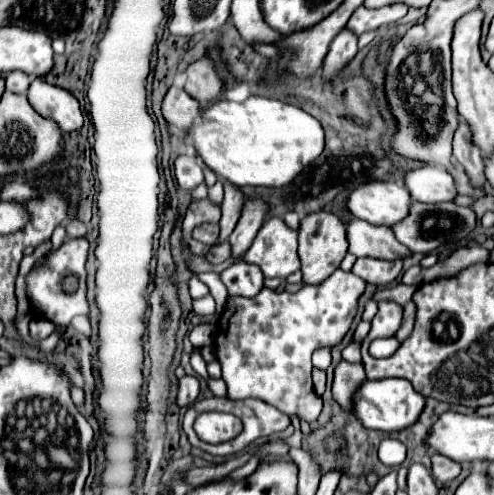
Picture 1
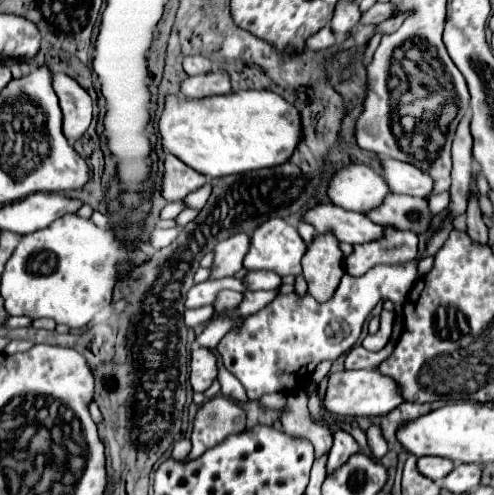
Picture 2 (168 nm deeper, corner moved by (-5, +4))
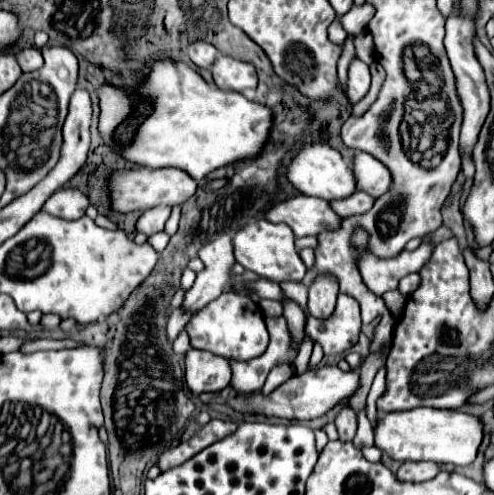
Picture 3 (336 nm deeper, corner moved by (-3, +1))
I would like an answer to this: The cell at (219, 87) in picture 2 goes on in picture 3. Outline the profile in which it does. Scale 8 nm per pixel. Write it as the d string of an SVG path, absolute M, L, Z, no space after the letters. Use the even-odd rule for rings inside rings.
M220 55L212 67L214 81L220 89L234 89L234 91L246 91L256 89L258 85L258 73L256 67L248 61Z

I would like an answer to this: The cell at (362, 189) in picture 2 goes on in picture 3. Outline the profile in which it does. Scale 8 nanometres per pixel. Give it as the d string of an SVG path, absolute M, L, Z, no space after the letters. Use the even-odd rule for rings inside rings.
M304 143L286 165L286 179L304 195L320 197L324 201L344 199L356 191L352 169L344 163L342 155L326 143Z

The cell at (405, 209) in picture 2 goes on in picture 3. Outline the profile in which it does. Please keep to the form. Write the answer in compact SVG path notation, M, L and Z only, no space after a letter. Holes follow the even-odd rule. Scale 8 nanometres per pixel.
M358 191L352 197L344 197L344 201L330 201L330 205L340 217L350 217L354 213L366 213L374 205L374 197Z

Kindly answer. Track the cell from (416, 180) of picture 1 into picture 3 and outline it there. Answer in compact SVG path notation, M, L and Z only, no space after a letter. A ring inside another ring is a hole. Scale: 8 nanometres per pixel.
M358 151L352 161L352 173L356 173L356 185L360 191L370 193L372 197L380 197L390 189L392 177L388 169L372 155Z

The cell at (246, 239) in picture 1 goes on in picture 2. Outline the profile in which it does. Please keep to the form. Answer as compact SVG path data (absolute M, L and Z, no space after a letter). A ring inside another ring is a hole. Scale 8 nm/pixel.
M238 232L232 238L222 240L214 252L214 264L212 264L212 276L210 278L226 278L232 276L242 268L246 250L250 248L250 236L246 232Z

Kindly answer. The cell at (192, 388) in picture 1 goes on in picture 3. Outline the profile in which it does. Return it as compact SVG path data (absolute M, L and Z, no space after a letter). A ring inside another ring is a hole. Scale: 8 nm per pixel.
M190 349L186 355L186 385L194 395L206 391L220 391L230 383L232 371L224 357L208 351Z

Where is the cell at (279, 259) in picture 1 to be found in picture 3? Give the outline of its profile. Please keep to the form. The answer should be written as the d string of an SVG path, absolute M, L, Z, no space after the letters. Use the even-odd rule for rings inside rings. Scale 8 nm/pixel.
M260 219L252 225L246 225L234 235L234 257L236 261L248 269L254 271L270 281L300 281L306 275L306 265L302 263L296 247L294 247L294 233L284 223L270 223L266 219Z

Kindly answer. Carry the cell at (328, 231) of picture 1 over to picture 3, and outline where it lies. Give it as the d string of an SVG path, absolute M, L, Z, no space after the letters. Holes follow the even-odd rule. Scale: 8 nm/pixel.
M320 275L308 289L308 309L316 319L328 319L336 307L338 285L332 275Z

